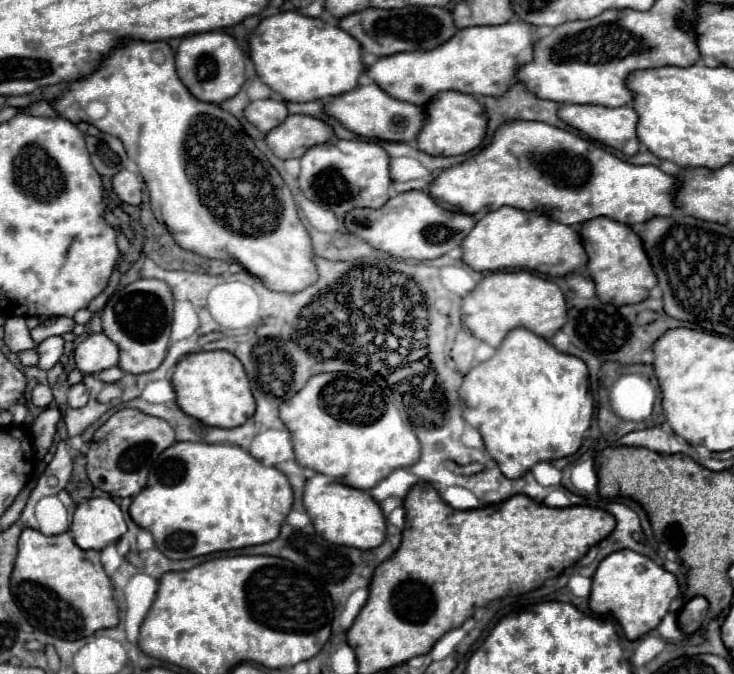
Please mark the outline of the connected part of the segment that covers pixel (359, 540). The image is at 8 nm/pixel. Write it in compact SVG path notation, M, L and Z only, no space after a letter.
M315 474L305 484L303 494L305 510L315 526L315 532L323 536L327 542L337 546L351 546L359 550L371 550L383 544L385 540L385 516L379 504L365 490L355 490L337 482L327 480L323 474Z

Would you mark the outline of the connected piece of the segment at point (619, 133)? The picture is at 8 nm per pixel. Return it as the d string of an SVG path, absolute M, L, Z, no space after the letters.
M563 104L559 108L559 118L577 128L579 132L583 132L585 136L605 144L605 146L611 146L619 152L623 152L625 156L631 156L639 150L639 140L637 140L637 134L635 134L635 126L637 126L637 114L633 110L633 106L619 106L619 108L607 108L607 106L583 106L583 104Z

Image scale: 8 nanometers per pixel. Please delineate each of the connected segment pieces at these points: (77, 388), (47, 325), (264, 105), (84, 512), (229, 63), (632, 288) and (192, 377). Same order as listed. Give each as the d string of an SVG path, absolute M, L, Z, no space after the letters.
M79 382L79 384L73 384L71 388L69 388L69 406L71 408L81 408L81 406L85 406L87 404L87 400L89 400L89 392L87 392L87 388L85 388L85 384L83 382Z
M55 316L55 318L45 320L37 328L33 328L31 330L31 338L35 338L35 344L39 344L39 342L43 342L49 336L61 336L61 334L73 330L73 326L75 326L75 322L71 318L67 318L67 316Z
M255 100L243 110L245 118L261 132L269 132L287 118L287 106L281 100Z
M91 498L77 506L71 534L83 550L101 550L127 532L119 506L111 498Z
M205 32L185 36L177 48L175 64L181 82L201 102L219 104L223 100L229 100L241 90L245 82L245 54L239 50L235 40L225 32Z
M593 218L591 222L583 222L579 232L587 252L585 268L595 282L597 298L613 304L637 304L645 300L649 290L657 284L657 278L641 246L641 238L629 226L611 218Z
M225 350L187 354L177 362L171 382L177 394L177 406L205 426L235 428L245 424L255 412L255 400L243 364Z

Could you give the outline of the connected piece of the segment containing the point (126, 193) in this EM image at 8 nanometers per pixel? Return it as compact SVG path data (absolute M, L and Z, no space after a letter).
M121 170L119 174L113 176L111 180L113 192L123 204L141 204L141 190L143 190L143 178L137 172Z

